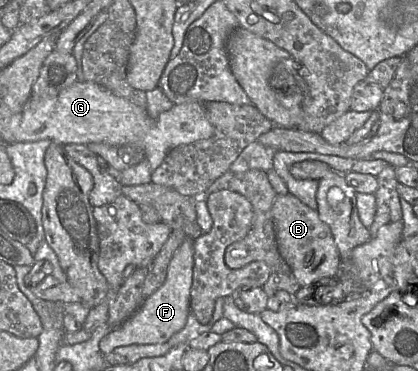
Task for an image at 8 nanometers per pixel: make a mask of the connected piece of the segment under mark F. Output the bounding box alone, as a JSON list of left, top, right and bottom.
[99,239,194,355]

